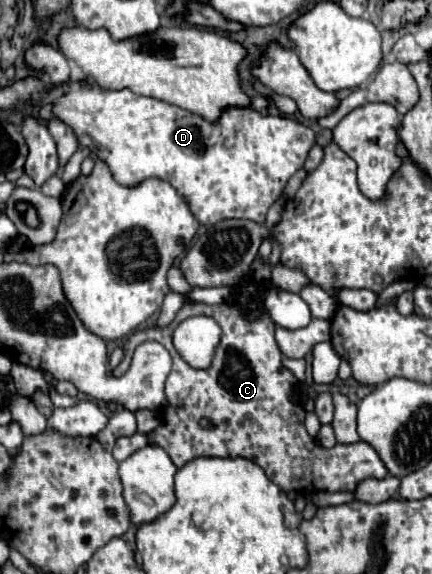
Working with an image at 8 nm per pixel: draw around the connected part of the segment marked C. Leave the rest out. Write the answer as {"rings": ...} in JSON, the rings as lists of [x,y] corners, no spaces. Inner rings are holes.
{"rings":[[[249,280],[247,284],[243,284],[233,302],[223,302],[223,304],[201,304],[201,302],[187,302],[175,316],[175,320],[165,326],[165,328],[147,328],[143,332],[135,332],[125,340],[125,358],[121,360],[121,364],[113,370],[113,376],[121,376],[127,372],[131,358],[133,358],[133,350],[137,344],[147,342],[147,340],[155,340],[159,344],[163,344],[169,354],[173,356],[173,370],[167,376],[167,388],[165,388],[165,396],[169,400],[169,408],[165,412],[161,412],[161,420],[163,424],[159,428],[155,428],[149,434],[151,444],[161,446],[173,460],[173,464],[177,468],[181,468],[183,464],[187,464],[193,458],[199,456],[219,456],[219,458],[247,458],[251,462],[255,462],[257,466],[263,468],[263,472],[267,474],[269,480],[273,480],[277,486],[281,486],[281,490],[289,492],[289,490],[297,490],[297,492],[309,492],[313,490],[327,490],[327,492],[353,492],[359,480],[365,478],[385,478],[387,476],[387,468],[383,464],[383,460],[379,458],[379,454],[367,444],[367,442],[357,442],[357,444],[335,444],[331,450],[317,446],[315,440],[307,434],[303,420],[305,420],[305,410],[299,402],[295,402],[295,392],[299,388],[297,378],[283,368],[281,364],[281,350],[275,342],[275,324],[271,320],[271,316],[261,310],[261,314],[253,320],[249,320],[249,314],[261,308],[259,302],[259,290],[261,290],[263,282],[257,280]],[[189,316],[211,316],[215,318],[215,322],[221,326],[221,342],[215,350],[213,362],[209,368],[205,370],[197,370],[191,368],[185,360],[181,360],[179,352],[173,346],[173,332],[177,328],[177,324]],[[207,418],[213,426],[211,428],[201,428],[199,422]]]}

